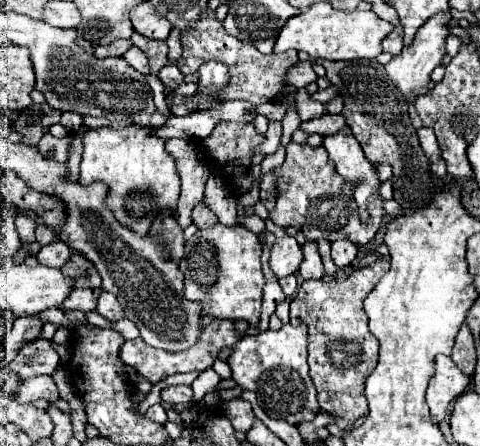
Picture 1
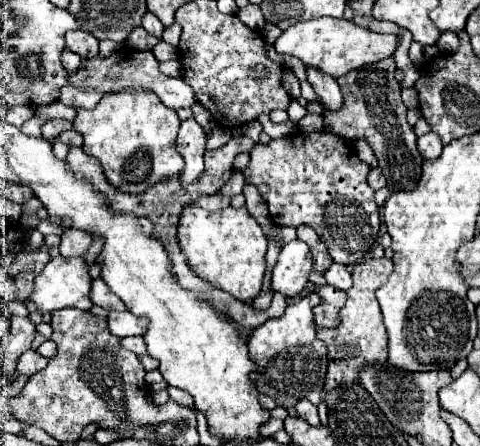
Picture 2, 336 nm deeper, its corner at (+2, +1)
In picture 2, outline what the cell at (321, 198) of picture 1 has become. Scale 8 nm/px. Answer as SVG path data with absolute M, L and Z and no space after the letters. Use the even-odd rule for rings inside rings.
M318 131L318 133L294 133L282 139L274 139L268 145L258 143L250 151L250 163L242 173L248 183L254 183L258 187L260 195L268 203L270 217L276 225L290 225L290 227L310 225L324 241L330 257L336 263L354 265L364 259L366 251L370 251L380 229L380 211L374 201L374 191L366 181L368 171L370 167L358 159L356 151L348 143L344 143L340 137L328 131Z

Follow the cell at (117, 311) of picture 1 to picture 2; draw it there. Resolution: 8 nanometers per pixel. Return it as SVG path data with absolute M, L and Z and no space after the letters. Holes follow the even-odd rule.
M112 311L108 313L108 329L116 337L128 337L128 335L144 335L146 319L140 319L132 315L130 311Z

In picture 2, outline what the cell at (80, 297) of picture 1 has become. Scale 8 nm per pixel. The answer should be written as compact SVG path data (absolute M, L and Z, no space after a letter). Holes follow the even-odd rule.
M98 277L92 281L92 291L90 291L90 299L94 305L100 305L108 311L126 311L124 303L120 303L120 297L114 295L112 291L108 291L108 287L104 287L104 281Z

